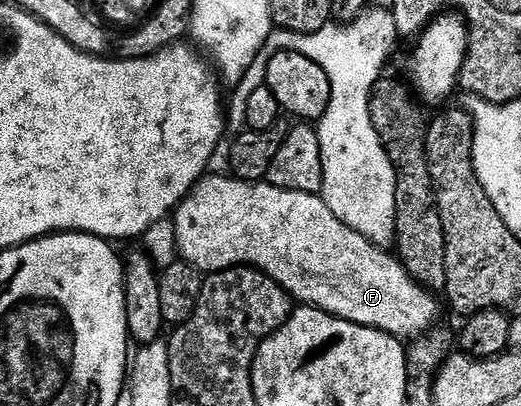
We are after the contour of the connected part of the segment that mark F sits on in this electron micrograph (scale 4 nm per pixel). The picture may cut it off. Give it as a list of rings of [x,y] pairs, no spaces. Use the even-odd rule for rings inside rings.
[[[231,174],[212,175],[200,179],[174,210],[176,250],[183,263],[201,274],[241,266],[257,268],[281,284],[293,301],[310,308],[320,308],[339,320],[388,332],[397,338],[422,336],[437,323],[437,297],[411,280],[391,251],[370,243],[362,234],[342,223],[334,210],[326,206],[323,195],[282,190],[267,182],[237,180]]]

